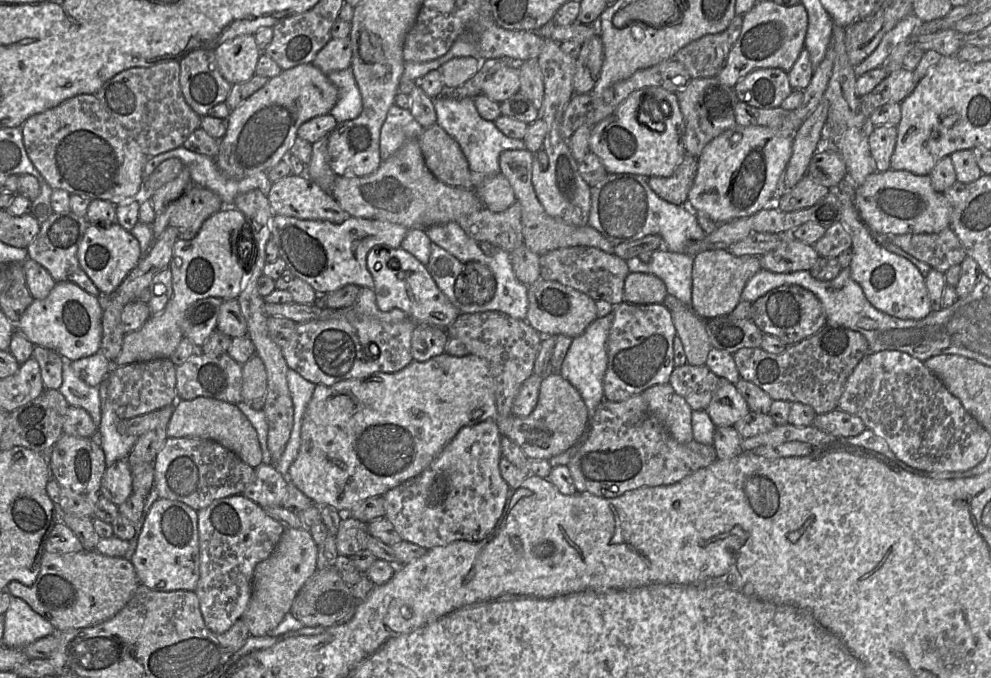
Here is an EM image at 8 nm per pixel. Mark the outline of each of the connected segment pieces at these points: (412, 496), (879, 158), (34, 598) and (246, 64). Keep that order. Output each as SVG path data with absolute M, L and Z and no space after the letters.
M495 420L463 427L428 468L383 495L386 510L384 517L393 524L402 540L427 550L454 541L475 542L484 539L502 517L510 492L509 485L500 473L501 458L501 434Z
M875 126L869 129L869 147L876 171L885 172L890 169L896 141L895 126Z
M96 550L66 554L44 551L35 582L25 586L20 582L12 581L7 585L6 591L11 596L25 601L34 612L46 619L56 632L62 632L91 627L113 618L131 600L139 585L134 566L124 557L110 557Z
M242 35L213 50L219 72L231 84L246 82L255 75L261 55L254 35Z

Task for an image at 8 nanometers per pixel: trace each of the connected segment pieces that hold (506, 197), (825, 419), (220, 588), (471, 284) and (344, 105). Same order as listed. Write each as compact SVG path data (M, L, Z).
M501 173L487 178L475 191L484 207L496 213L504 212L517 201L514 189Z
M840 408L823 414L816 414L812 425L835 437L857 436L866 429L866 425L858 416Z
M243 494L218 499L198 511L200 579L195 592L211 631L222 634L242 618L252 594L254 569L272 554L284 529Z
M479 262L465 264L463 275L466 278L472 303L487 304L496 292L496 280L488 266Z
M351 68L327 75L338 89L338 101L330 114L338 123L357 118L363 110L363 102Z

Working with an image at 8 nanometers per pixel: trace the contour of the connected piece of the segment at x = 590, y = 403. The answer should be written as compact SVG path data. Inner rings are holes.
M614 312L605 317L597 318L588 326L583 334L574 338L559 370L559 374L568 380L580 393L588 410L588 419L580 439L565 452L548 460L552 467L567 465L569 463L572 456L586 440L594 413L600 403L604 400L603 380L607 369L608 338L613 320Z

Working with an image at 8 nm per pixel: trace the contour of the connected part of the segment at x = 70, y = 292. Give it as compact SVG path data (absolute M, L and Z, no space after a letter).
M58 282L49 295L34 300L16 324L34 346L41 346L71 361L91 356L99 351L102 338L103 306L100 298L91 295L72 282Z

